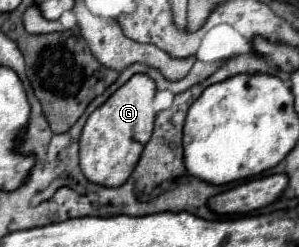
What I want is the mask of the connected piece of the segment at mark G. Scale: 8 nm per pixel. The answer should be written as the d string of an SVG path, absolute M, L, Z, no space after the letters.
M136 73L88 117L80 137L80 167L86 179L104 187L120 187L132 175L154 129L154 95L156 83L148 75Z

